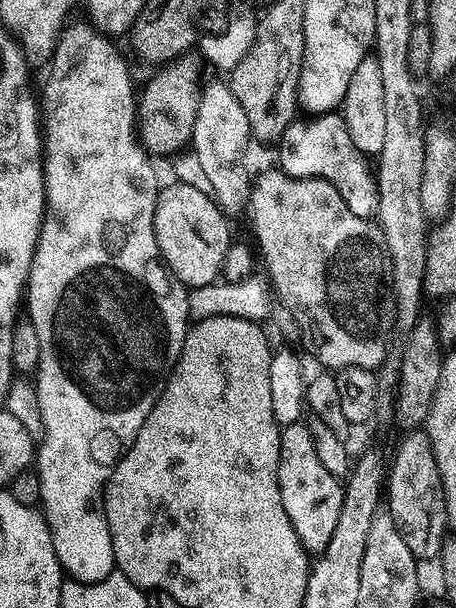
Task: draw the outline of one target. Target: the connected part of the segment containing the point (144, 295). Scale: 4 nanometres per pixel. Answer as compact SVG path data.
M71 20L59 32L58 39L54 43L54 51L48 61L50 74L46 77L44 95L41 94L40 97L44 108L46 216L42 221L42 230L38 233L38 248L34 252L34 262L30 268L24 305L27 310L30 308L28 321L34 325L40 343L36 388L40 415L46 428L46 436L41 438L36 449L36 472L42 496L40 508L50 528L52 547L56 547L56 559L62 564L63 574L69 580L79 581L81 585L91 585L102 581L116 567L112 551L112 535L108 531L108 519L104 508L104 473L101 473L101 469L103 471L113 469L127 447L136 439L144 419L148 419L148 411L152 411L152 407L157 403L159 395L166 386L166 380L178 361L192 318L188 307L190 294L187 286L174 278L174 274L166 268L158 251L154 220L160 184L158 185L158 173L152 163L154 161L147 152L145 144L141 140L138 142L138 133L134 130L136 85L134 89L133 83L130 82L130 69L126 66L121 51L110 42L113 40L97 24L89 20L73 21Z

